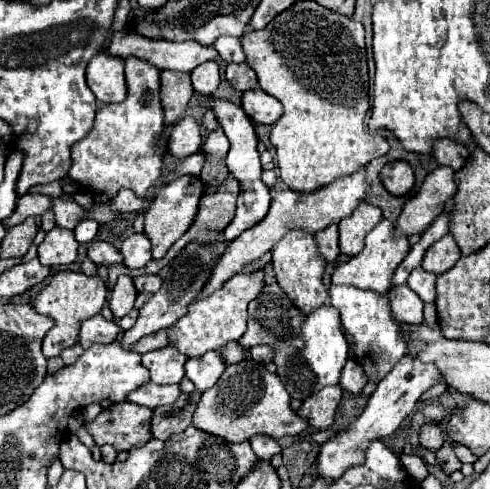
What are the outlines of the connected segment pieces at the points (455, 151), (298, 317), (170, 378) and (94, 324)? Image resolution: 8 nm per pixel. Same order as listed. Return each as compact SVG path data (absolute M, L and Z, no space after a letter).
M437 140L433 148L433 156L437 158L441 166L449 166L457 172L467 164L469 150L463 144L453 142L453 140Z
M265 284L261 294L249 304L249 326L239 338L239 346L253 348L267 344L275 350L275 366L291 398L305 400L325 386L339 384L341 368L349 358L347 340L341 332L339 312L331 306L321 306L309 316L299 312L289 296L277 284Z
M173 346L143 354L143 366L151 372L151 380L155 384L179 384L185 376L185 360L187 356L177 352Z
M97 314L93 318L87 318L81 326L81 334L79 334L79 344L83 348L89 348L93 344L109 344L117 338L117 334L121 332L119 324L113 320L105 320L103 314Z

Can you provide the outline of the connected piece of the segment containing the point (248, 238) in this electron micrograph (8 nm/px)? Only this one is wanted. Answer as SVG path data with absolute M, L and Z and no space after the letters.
M361 168L361 172L355 172L351 176L339 178L333 184L319 188L317 192L311 192L311 194L301 194L301 192L293 192L293 190L277 192L275 198L271 200L271 208L269 208L267 216L259 224L255 224L251 230L245 230L239 238L229 242L227 250L221 254L217 266L213 268L213 276L209 278L209 284L205 286L205 292L201 292L201 296L197 296L197 300L205 298L207 294L213 294L233 274L239 274L245 266L257 262L263 254L273 250L273 246L287 234L287 228L289 230L297 228L297 230L315 234L323 228L327 228L329 224L339 224L339 220L347 218L357 208L357 204L365 198L367 192L369 192L369 184L365 180L365 168Z

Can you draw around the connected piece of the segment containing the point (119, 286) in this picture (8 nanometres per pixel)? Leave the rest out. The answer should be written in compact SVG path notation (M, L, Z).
M121 276L117 280L117 284L113 286L113 292L111 292L111 298L109 298L109 306L111 306L115 320L121 320L121 316L125 316L133 310L135 298L137 298L137 290L135 290L133 278Z

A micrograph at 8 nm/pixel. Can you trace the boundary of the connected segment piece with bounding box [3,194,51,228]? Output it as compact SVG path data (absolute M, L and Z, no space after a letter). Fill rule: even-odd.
M25 194L17 200L15 212L3 222L5 228L11 228L19 222L23 222L29 216L43 216L47 210L51 210L51 198L45 194Z

